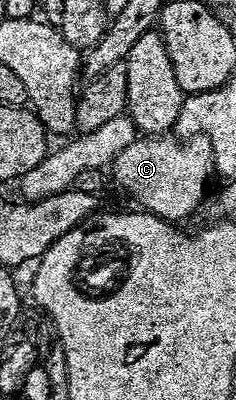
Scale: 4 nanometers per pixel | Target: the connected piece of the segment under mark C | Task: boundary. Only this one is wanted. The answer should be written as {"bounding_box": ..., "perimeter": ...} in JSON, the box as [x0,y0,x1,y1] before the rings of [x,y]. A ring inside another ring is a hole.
{"bounding_box":[113,135,215,223],"perimeter":[[[143,135],[125,151],[115,156],[113,170],[119,185],[128,189],[146,212],[163,220],[179,223],[182,217],[198,210],[208,196],[207,180],[215,173],[215,156],[211,140],[202,135],[191,135],[178,141],[175,135]]]}

